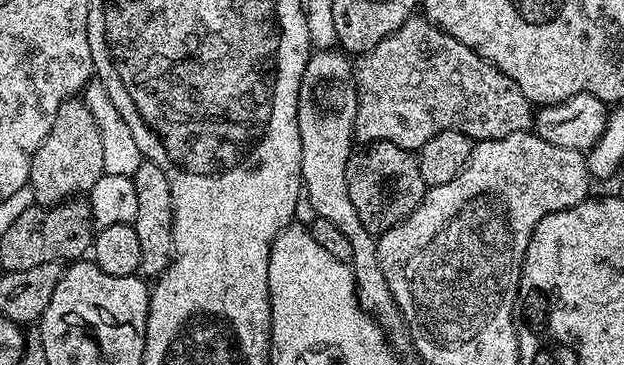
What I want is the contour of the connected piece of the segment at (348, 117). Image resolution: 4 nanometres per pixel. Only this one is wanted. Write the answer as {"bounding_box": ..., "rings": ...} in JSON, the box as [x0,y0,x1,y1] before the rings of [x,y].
{"bounding_box":[297,49,404,331],"rings":[[[316,49],[305,64],[305,76],[301,80],[297,100],[297,128],[301,136],[301,176],[305,202],[312,206],[318,217],[330,220],[353,247],[349,263],[355,274],[355,289],[359,302],[384,331],[404,329],[403,314],[389,292],[385,272],[379,267],[379,243],[376,235],[361,224],[353,200],[349,200],[347,187],[347,162],[353,153],[355,117],[357,116],[357,92],[353,62],[342,49]]]}

